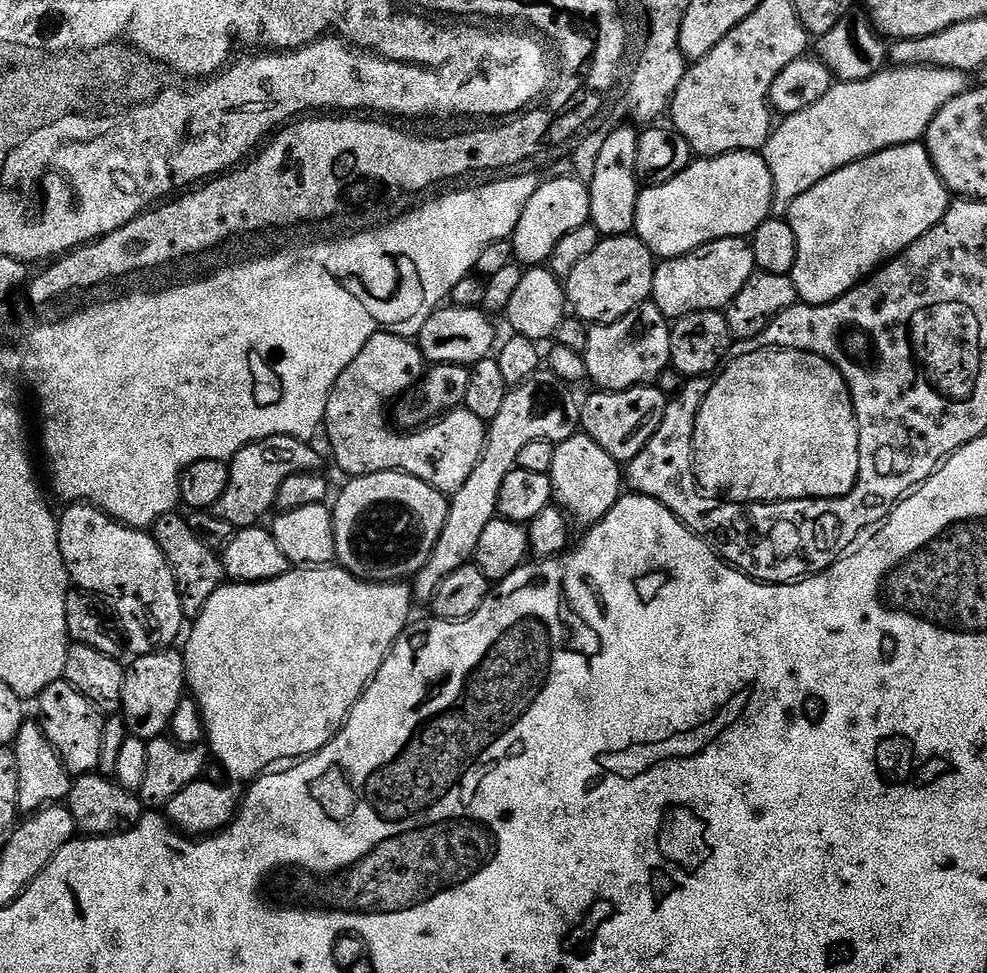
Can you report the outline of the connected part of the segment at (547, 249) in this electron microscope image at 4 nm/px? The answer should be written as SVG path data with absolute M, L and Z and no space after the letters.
M575 176L545 179L534 198L526 202L522 218L510 237L515 259L524 266L547 265L550 254L554 254L554 246L558 246L558 242L562 242L570 230L578 230L578 226L589 223L589 214L590 194L585 181Z

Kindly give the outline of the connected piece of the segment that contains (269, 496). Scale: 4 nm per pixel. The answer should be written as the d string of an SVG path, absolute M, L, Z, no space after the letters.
M275 436L248 444L233 456L228 464L230 482L226 494L218 498L214 509L215 515L233 524L236 530L250 528L261 523L260 520L268 511L276 508L278 490L286 478L299 472L314 472L321 467L320 456L312 449L313 445L306 440Z

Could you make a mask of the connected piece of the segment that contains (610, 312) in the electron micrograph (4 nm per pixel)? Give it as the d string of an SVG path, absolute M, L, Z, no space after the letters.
M635 234L601 239L599 246L586 259L578 262L578 266L574 266L574 270L570 270L570 274L566 277L566 295L571 311L579 319L592 326L613 324L615 320L621 320L626 314L634 311L639 304L649 303L654 286L656 266L657 261L652 252Z

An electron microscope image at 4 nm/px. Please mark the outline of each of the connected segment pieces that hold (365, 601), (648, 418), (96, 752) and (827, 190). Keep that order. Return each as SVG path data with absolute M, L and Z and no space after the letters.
M300 566L273 580L263 580L260 584L225 583L224 587L212 595L210 602L206 602L199 616L191 621L192 633L189 634L188 641L186 636L184 648L182 647L186 688L199 707L206 744L214 760L232 775L229 777L233 781L251 782L273 766L279 765L276 764L279 760L296 762L323 750L343 728L352 707L368 689L368 681L375 678L382 662L388 657L388 651L396 645L396 639L403 634L404 629L409 627L408 615L412 608L414 609L414 597L407 583L359 580L339 566Z
M660 386L627 388L625 392L593 391L593 396L580 406L580 427L583 435L590 437L606 454L615 460L627 462L634 459L654 438L658 426L662 426L662 414L666 414L669 397Z
M63 678L46 686L46 690L39 694L38 703L40 729L46 734L46 738L50 738L50 746L58 750L66 770L71 772L73 777L95 773L100 766L105 713L96 708L94 702L90 702L90 698L78 694L78 690L74 690L74 686L70 686Z
M920 142L903 144L897 148L887 148L878 154L862 158L858 162L830 174L830 178L822 178L822 182L818 182L818 186L810 186L810 190L806 190L806 194L792 200L792 205L786 217L788 225L794 230L794 238L798 242L798 258L794 262L794 270L790 273L796 287L797 297L805 304L829 304L838 298L842 298L852 288L857 288L858 285L864 283L869 276L873 275L881 266L887 264L889 260L896 259L898 253L906 251L914 242L918 242L918 238L922 238L922 234L926 234L926 230L938 226L938 222L946 214L949 203L948 187L944 185L942 178L937 174L927 147Z

